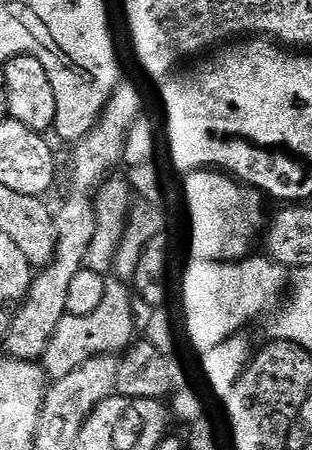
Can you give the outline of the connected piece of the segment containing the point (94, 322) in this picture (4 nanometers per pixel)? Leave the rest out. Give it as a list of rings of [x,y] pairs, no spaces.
[[[105,289],[102,304],[98,304],[98,308],[94,308],[94,312],[90,312],[90,316],[81,318],[66,316],[62,320],[58,320],[58,326],[54,328],[42,359],[42,369],[49,379],[55,380],[74,372],[74,368],[78,368],[78,364],[86,364],[86,360],[103,354],[112,356],[133,345],[132,308],[128,300],[129,291],[125,290]]]

